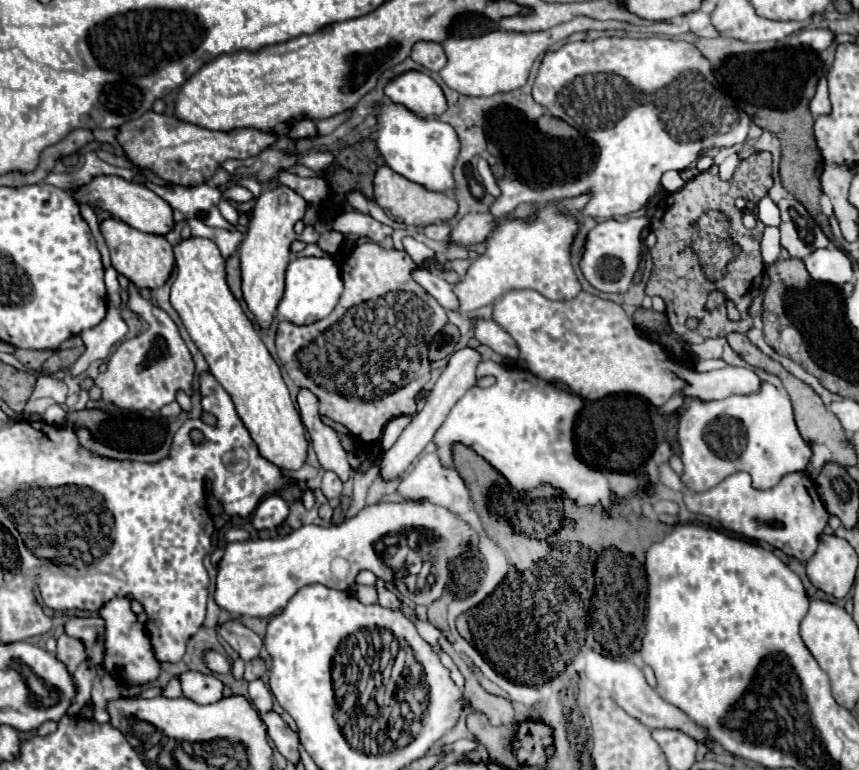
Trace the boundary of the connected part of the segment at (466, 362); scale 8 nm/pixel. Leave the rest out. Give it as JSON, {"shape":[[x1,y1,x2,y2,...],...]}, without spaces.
{"shape":[[464,347,458,349,456,353,450,355,446,369,442,371,440,379,436,381,434,389,428,393,426,405,422,411,418,411,416,415,412,415,410,425,402,431,402,435,398,437,398,441,388,449,388,451,378,451,376,453,376,463,378,463,378,471,382,475,384,481,394,481,400,479,404,475,404,471,412,465,412,461,418,457,418,453,424,451,424,447,432,441,436,429,444,423,444,419,448,417,448,411,452,409,452,405,472,387,476,387,476,367,482,361,480,353,472,347]]}

